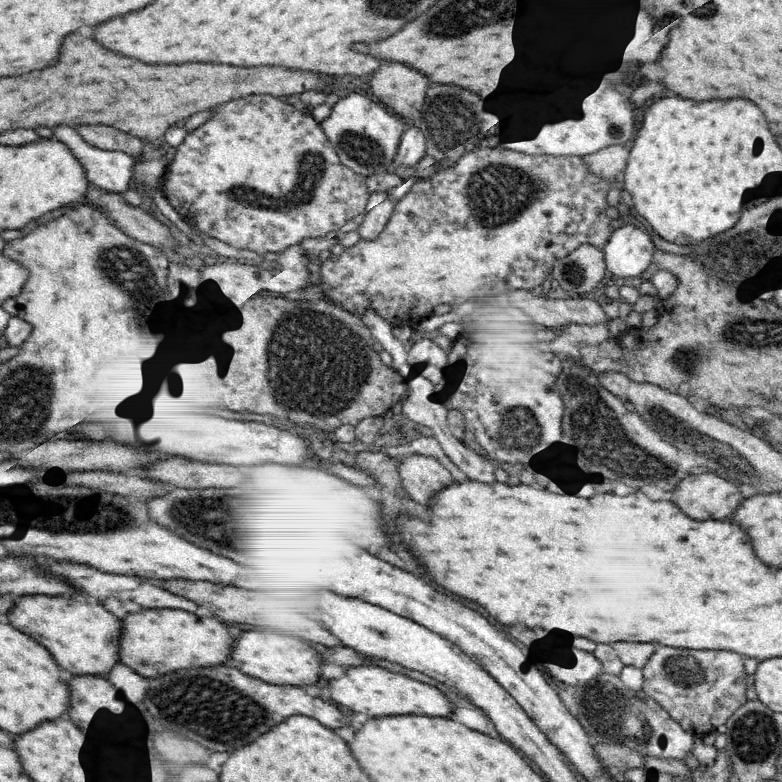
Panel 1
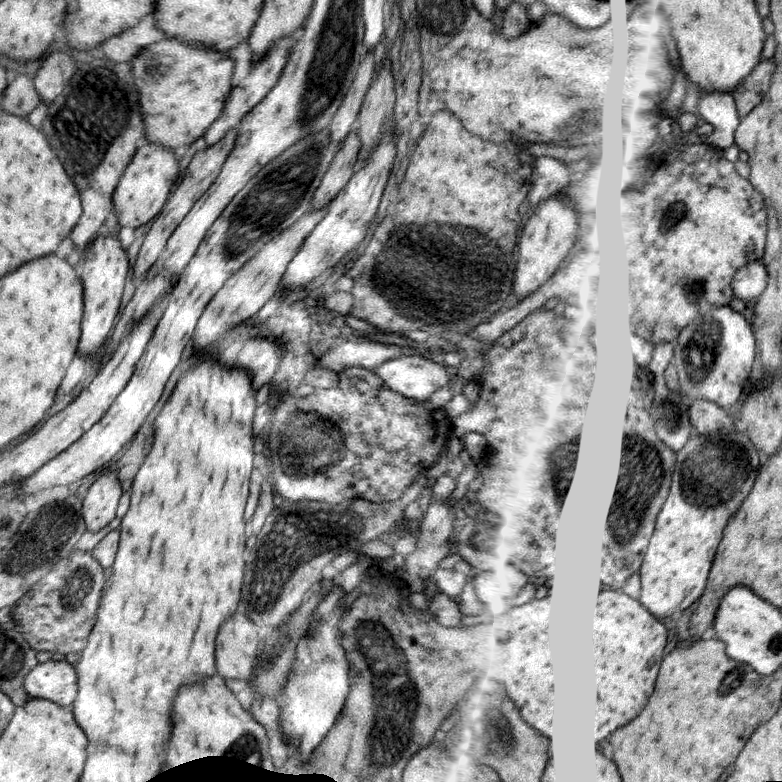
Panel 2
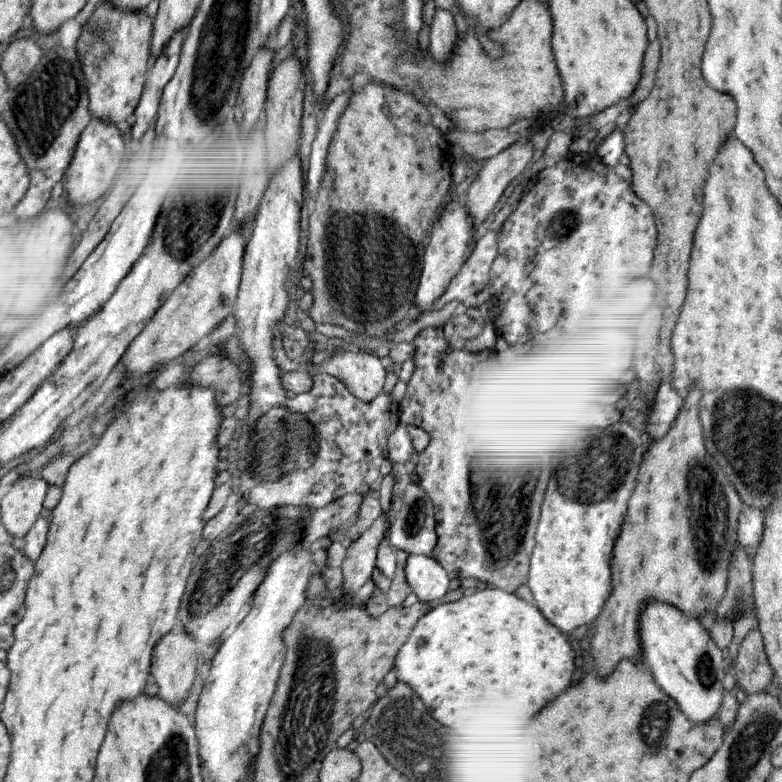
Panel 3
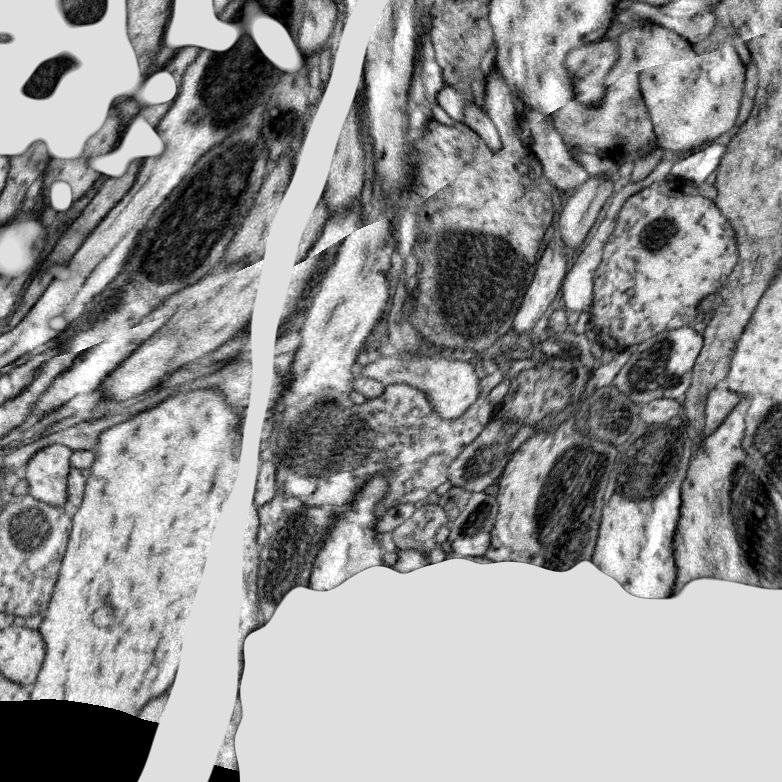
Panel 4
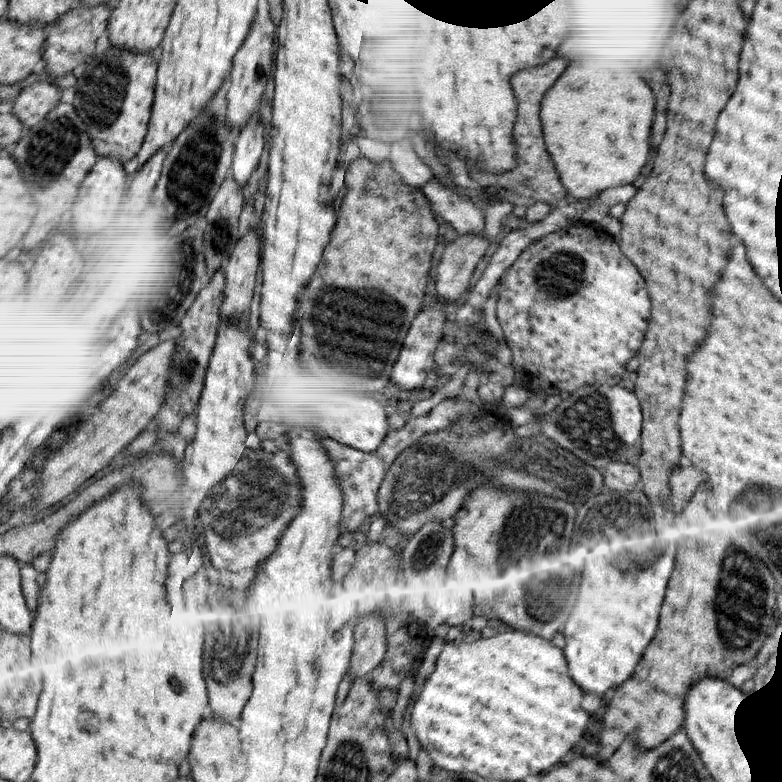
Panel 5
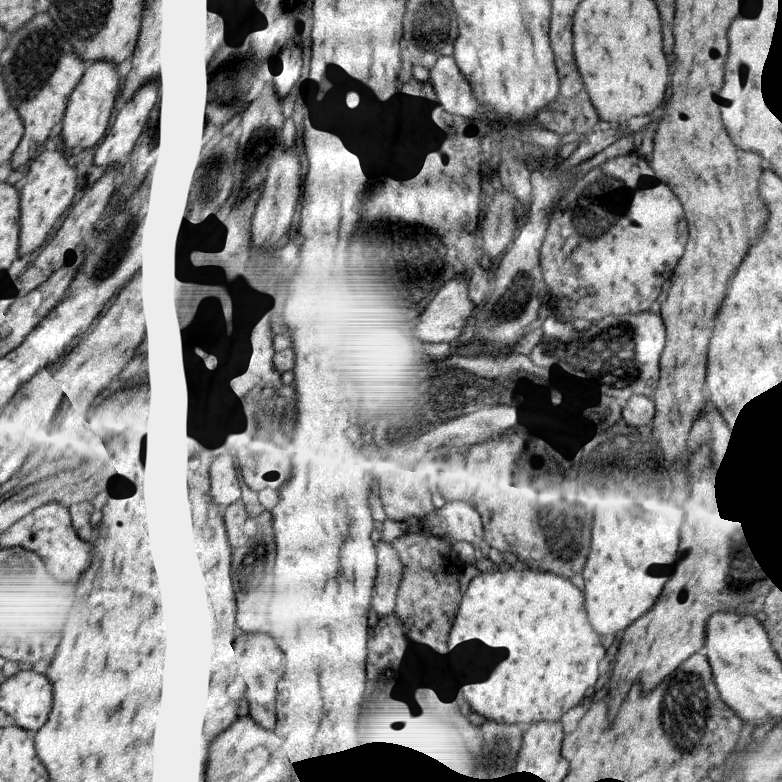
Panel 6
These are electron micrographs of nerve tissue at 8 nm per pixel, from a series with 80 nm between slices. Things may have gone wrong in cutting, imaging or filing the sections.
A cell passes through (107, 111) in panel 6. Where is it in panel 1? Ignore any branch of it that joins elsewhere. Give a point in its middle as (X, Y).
(282, 658)

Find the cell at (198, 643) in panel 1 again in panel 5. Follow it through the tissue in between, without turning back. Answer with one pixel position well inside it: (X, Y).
(116, 94)

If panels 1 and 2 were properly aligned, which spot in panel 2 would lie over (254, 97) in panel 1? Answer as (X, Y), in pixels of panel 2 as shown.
(765, 234)

